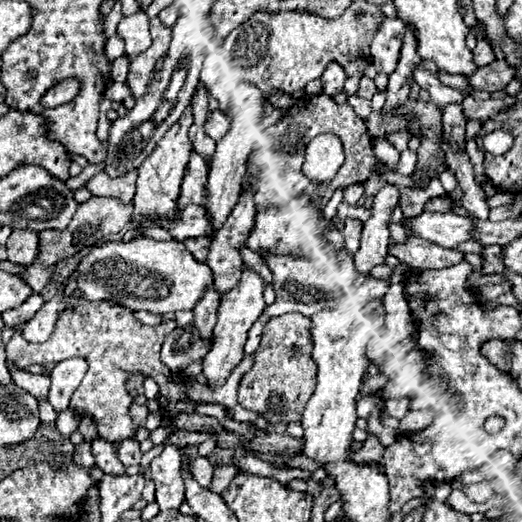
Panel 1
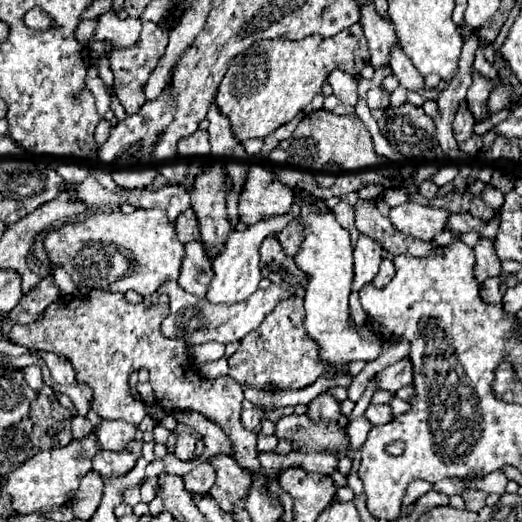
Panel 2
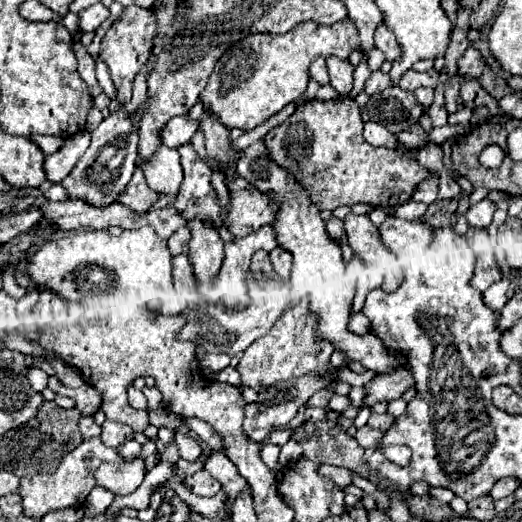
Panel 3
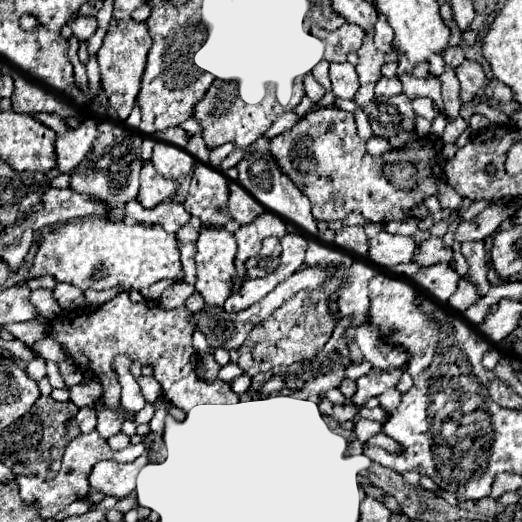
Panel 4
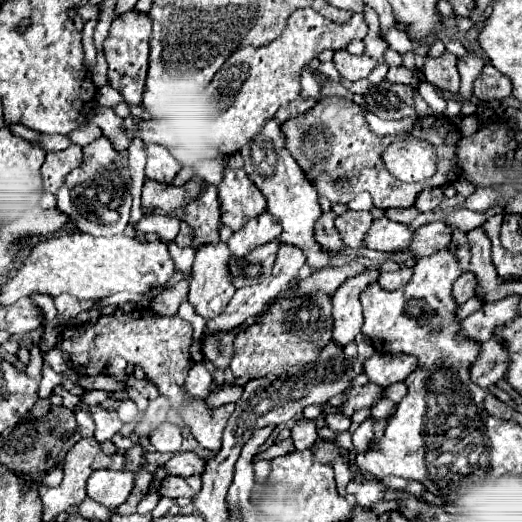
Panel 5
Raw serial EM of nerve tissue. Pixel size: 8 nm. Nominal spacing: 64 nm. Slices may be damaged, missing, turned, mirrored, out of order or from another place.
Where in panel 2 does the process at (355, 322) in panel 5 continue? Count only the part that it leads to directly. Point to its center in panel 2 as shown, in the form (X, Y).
(367, 256)

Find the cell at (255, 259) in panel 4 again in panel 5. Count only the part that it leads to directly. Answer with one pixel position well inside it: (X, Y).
(253, 270)

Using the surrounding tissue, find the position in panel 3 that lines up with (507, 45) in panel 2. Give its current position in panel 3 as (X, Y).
(500, 31)

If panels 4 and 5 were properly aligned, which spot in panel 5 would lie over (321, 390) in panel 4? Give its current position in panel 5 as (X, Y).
(316, 399)

